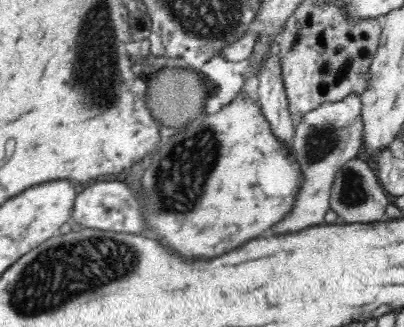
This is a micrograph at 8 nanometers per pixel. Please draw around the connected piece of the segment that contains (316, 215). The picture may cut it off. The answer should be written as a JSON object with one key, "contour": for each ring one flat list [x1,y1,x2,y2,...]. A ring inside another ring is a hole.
{"contour":[[348,93,336,103,323,103,320,109,313,109,304,115,296,126,292,148,300,166,302,183,296,191,296,203,292,205,292,210,264,236,282,237,325,224,324,217,330,210,329,201,336,174,345,163,357,157,362,147,361,96]]}

